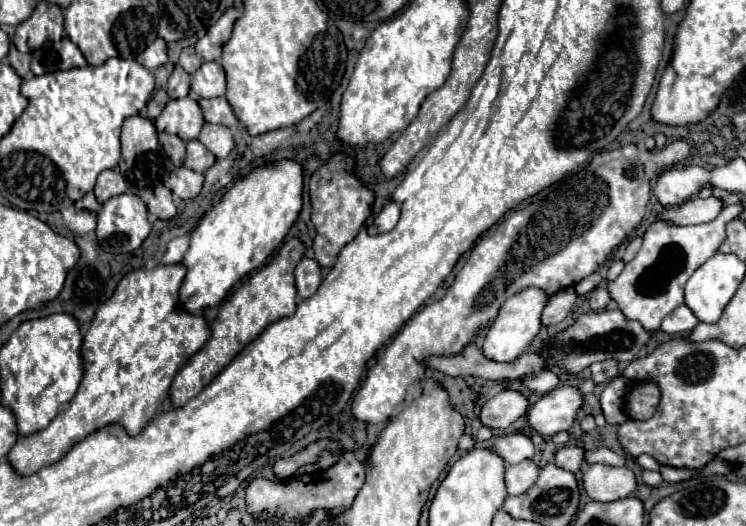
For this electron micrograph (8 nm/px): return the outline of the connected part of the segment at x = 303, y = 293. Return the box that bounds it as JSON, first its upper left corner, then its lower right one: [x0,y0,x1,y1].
[294,257,322,299]

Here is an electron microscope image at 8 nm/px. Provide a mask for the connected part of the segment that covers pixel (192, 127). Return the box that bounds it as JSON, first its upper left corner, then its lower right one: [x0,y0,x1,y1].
[154,95,204,141]

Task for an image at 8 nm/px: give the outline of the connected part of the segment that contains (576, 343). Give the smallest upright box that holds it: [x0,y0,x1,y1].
[538,311,652,375]

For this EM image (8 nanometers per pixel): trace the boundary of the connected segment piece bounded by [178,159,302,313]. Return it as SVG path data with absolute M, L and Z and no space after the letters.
M282 159L266 167L254 169L248 177L234 183L228 193L222 197L218 205L214 205L196 225L190 235L190 247L182 257L182 265L186 267L186 277L180 287L180 305L188 313L204 311L206 307L216 307L224 301L228 291L240 283L246 275L260 269L268 257L284 243L290 227L294 225L298 213L302 209L302 167L296 161Z

